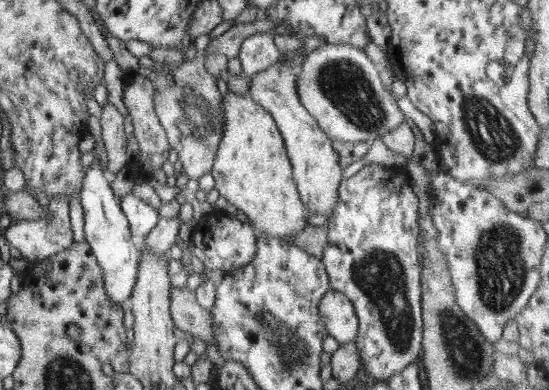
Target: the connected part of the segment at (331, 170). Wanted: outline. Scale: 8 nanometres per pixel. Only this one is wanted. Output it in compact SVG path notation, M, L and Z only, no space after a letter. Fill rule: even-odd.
M308 36L303 39L304 46L299 57L288 61L279 61L263 69L250 78L249 94L255 103L267 110L282 134L287 156L292 164L293 180L296 182L303 204L310 215L324 214L328 220L338 203L338 190L343 181L343 167L340 156L331 146L331 139L319 127L317 120L301 105L296 82L299 68L305 57L325 44L324 37Z

